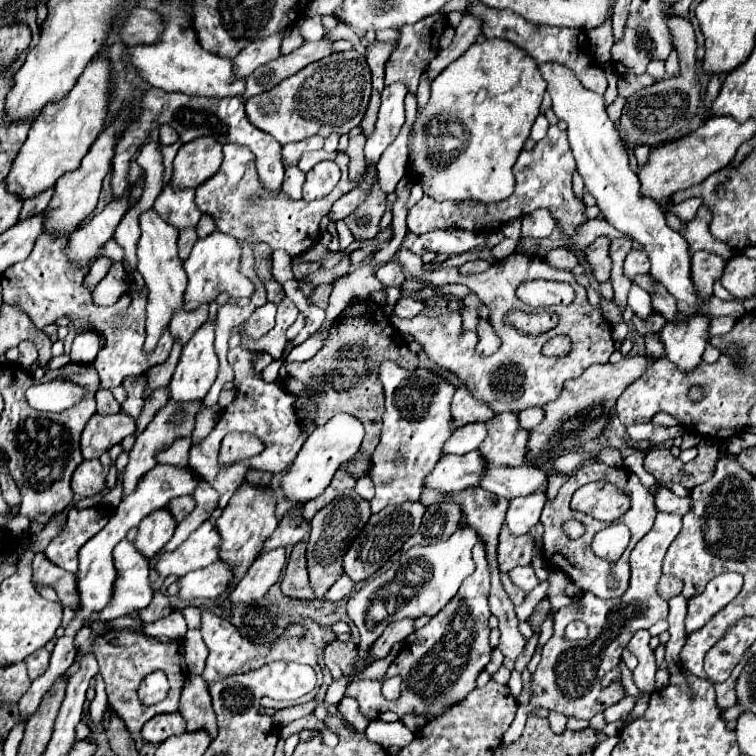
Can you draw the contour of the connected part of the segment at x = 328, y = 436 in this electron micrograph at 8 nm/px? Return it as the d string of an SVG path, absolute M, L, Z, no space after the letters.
M336 414L326 426L318 426L308 436L296 460L290 464L288 472L282 478L284 498L292 504L306 504L318 498L330 486L336 470L358 452L362 438L364 438L364 426L360 420L352 418L350 414Z

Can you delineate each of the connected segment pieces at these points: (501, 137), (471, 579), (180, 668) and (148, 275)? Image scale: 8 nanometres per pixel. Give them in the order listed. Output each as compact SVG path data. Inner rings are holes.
M484 40L482 44L472 44L454 64L446 66L430 82L430 88L430 102L426 108L418 110L408 136L408 156L424 194L436 202L476 200L490 204L506 200L514 192L512 168L540 114L542 96L546 92L546 82L542 80L536 62L510 42Z
M478 542L472 550L476 570L468 576L458 594L450 600L450 606L442 608L424 628L418 628L414 634L422 638L422 644L402 646L396 660L390 664L386 678L400 676L400 698L386 700L380 692L382 684L374 680L358 680L346 688L346 696L354 696L360 704L360 712L366 718L376 718L380 712L396 712L400 718L406 714L420 714L426 720L434 720L444 714L446 708L456 706L466 698L470 690L476 688L476 678L490 662L490 644L488 644L488 590L490 590L490 564L486 558L484 542Z
M82 628L76 636L76 646L78 650L92 650L98 664L100 664L100 674L106 682L106 694L108 694L108 702L112 706L112 710L126 722L126 728L134 734L140 732L142 726L154 718L156 714L172 714L178 712L180 708L180 692L184 686L184 680L188 676L186 664L184 664L184 654L182 654L182 644L180 642L158 642L156 638L148 638L148 636L138 636L132 634L128 630L106 630L104 634L100 634L98 638L90 640L90 628ZM154 670L162 670L170 682L170 690L168 696L154 704L154 706L144 706L138 700L138 688L140 682L152 674Z
M146 210L140 216L140 228L142 236L138 242L138 272L144 276L146 288L148 288L148 304L146 304L146 342L144 350L152 352L164 334L164 330L170 324L170 318L178 308L182 308L182 296L186 290L186 272L182 268L182 260L178 258L178 230L174 226L166 224L154 210Z

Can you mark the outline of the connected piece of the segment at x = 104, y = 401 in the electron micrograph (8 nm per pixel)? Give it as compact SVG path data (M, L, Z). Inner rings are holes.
M110 390L96 392L96 412L98 414L118 414L120 412L120 404L114 400Z

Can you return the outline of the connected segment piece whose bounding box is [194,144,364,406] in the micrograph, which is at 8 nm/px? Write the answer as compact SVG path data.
M224 144L224 162L222 162L222 168L216 176L212 176L208 182L204 182L202 186L196 188L196 206L202 214L208 214L214 218L216 222L216 228L224 234L230 234L234 236L236 240L240 240L244 244L244 250L246 250L246 256L244 256L244 266L242 272L254 282L256 290L248 302L248 306L240 308L238 304L224 304L220 310L218 310L218 324L216 324L216 340L214 340L214 348L216 348L216 356L218 356L218 362L220 362L220 368L218 368L218 380L214 382L214 386L210 388L208 396L204 398L204 404L206 406L214 406L218 402L218 394L222 390L222 386L226 382L234 382L234 370L228 366L228 360L226 360L226 354L228 354L228 338L230 338L230 328L232 326L238 326L242 322L246 322L250 318L250 314L258 308L258 306L264 306L266 304L266 288L264 284L258 280L256 276L256 270L254 270L254 244L258 242L266 242L270 244L274 250L284 250L286 254L290 254L292 258L294 256L300 256L304 254L306 250L310 250L318 240L320 240L320 220L328 214L330 206L344 194L348 194L350 190L354 190L354 186L358 186L362 180L364 180L364 174L356 180L356 182L350 182L348 180L348 164L350 164L350 158L348 154L344 152L324 152L324 150L318 150L318 152L310 152L310 154L304 154L300 158L302 162L302 172L308 172L310 168L314 168L320 160L332 160L340 166L342 170L342 178L340 182L336 184L336 188L326 196L326 198L320 198L320 200L314 200L314 202L306 202L306 200L292 200L288 198L288 194L278 194L278 198L270 198L270 194L266 194L262 190L262 184L258 182L258 172L256 172L256 158L254 154L250 154L250 148L246 146L240 146L240 144Z

